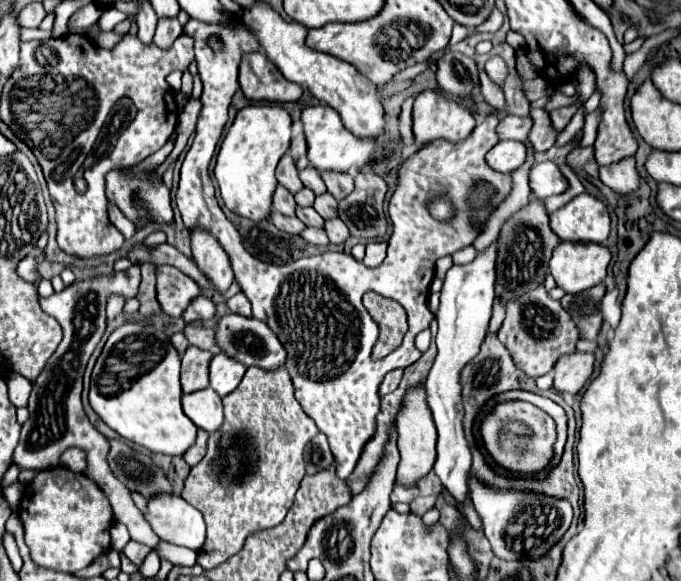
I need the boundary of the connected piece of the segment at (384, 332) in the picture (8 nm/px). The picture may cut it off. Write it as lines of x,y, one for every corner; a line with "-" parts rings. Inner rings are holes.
367,291
363,295
363,305
373,321
379,325
379,339
373,345
371,357
383,359
401,345
403,335
407,333
405,309
397,301
385,299
373,291

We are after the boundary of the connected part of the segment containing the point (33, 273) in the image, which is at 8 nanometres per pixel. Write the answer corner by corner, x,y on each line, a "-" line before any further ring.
29,255
27,259
23,259
23,261
19,263
19,267
17,267
17,273
19,273
25,281
35,283
35,281
39,279
39,271
37,271
37,261
35,261
35,257

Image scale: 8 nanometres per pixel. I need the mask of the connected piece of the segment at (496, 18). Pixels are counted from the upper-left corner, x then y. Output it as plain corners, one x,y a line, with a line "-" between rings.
495,7
495,11
493,11
493,13
491,13
491,17
489,17
489,21
485,21
485,25
479,25
475,31
479,31
479,33
483,33
483,31
495,33
495,31
503,25
503,21
505,21
505,15

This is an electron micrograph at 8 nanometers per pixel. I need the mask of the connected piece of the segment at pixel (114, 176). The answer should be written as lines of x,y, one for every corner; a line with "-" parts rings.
157,165
147,167
139,173
133,173
133,167
115,167
105,175
105,195
108,201
116,204
137,229
145,227
148,222
171,223
173,221
170,189
163,183
163,179
155,175
155,171

